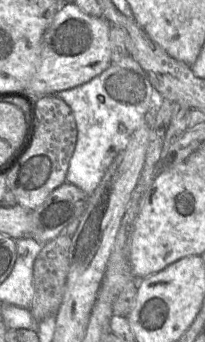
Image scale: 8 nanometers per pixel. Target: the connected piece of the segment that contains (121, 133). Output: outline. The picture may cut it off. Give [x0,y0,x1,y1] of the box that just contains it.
[57,56,153,195]

